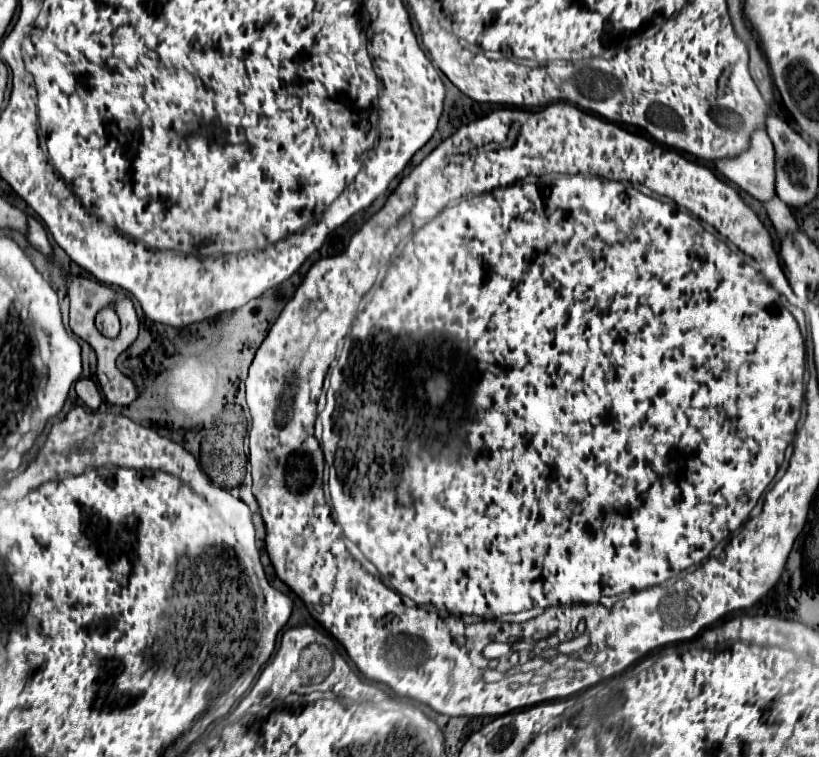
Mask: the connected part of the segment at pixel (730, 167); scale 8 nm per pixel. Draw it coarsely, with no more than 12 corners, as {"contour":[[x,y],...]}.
{"contour":[[756,131],[750,149],[716,169],[762,203],[776,197],[774,145]]}

